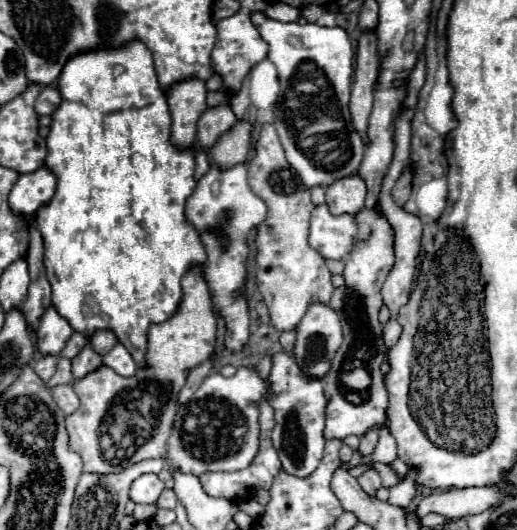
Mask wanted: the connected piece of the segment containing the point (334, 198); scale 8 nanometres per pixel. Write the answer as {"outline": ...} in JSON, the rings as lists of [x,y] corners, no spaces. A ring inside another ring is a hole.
{"outline":[[[358,175],[350,179],[342,179],[342,183],[334,183],[334,187],[326,189],[326,205],[332,215],[358,213],[366,199],[366,185]]]}

